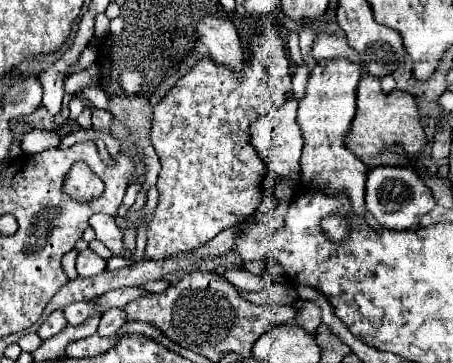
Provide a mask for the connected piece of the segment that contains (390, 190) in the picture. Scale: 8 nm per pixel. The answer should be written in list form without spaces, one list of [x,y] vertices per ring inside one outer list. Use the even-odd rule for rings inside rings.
[[[376,166],[366,180],[366,208],[374,214],[380,226],[390,230],[416,230],[420,220],[434,208],[434,198],[422,178],[408,166]]]

